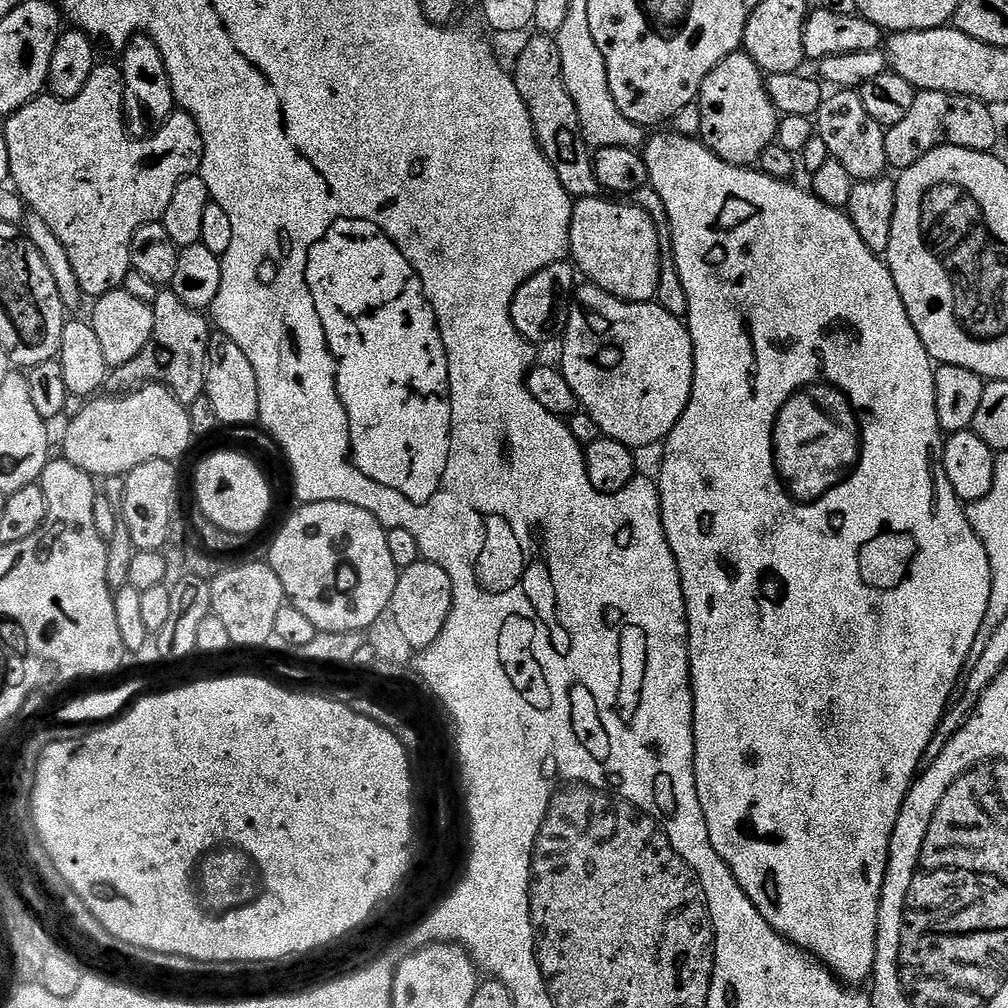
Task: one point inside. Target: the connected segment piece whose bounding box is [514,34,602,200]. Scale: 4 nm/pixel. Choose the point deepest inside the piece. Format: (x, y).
(538, 74)

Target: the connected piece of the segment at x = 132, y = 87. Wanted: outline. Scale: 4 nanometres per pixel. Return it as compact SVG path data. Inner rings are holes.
M144 34L133 36L128 47L123 49L122 56L124 61L119 61L118 67L124 75L124 124L129 136L152 136L178 108L166 62L158 46Z

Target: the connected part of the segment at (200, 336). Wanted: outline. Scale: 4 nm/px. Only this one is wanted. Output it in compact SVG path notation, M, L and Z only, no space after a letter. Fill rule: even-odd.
M161 290L151 306L154 334L150 334L150 342L138 358L126 362L126 366L111 369L106 381L107 391L127 394L146 384L163 384L176 395L180 404L193 404L204 395L204 371L208 369L208 347L213 333L209 317L203 311L186 306L186 302L170 290Z

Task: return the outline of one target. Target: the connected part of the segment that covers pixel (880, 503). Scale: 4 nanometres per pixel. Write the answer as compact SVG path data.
M660 130L647 137L642 155L648 171L648 183L660 195L662 202L666 202L666 214L670 218L678 278L686 289L688 303L686 323L694 346L694 382L690 402L682 418L674 426L667 440L663 441L664 461L660 464L658 487L662 526L666 534L666 542L670 542L670 550L674 550L674 558L678 562L678 570L682 578L682 594L686 602L688 657L692 667L692 700L694 701L692 719L694 774L698 802L702 802L702 814L706 818L706 830L710 834L710 842L714 850L718 850L726 866L732 869L734 878L742 886L746 898L754 902L758 914L762 914L762 918L770 922L770 926L779 936L821 960L839 980L849 986L860 986L863 985L863 980L867 976L869 979L876 970L880 895L884 889L894 826L898 822L898 814L902 810L905 798L908 797L912 781L916 779L929 755L928 747L932 744L932 735L935 734L936 727L939 726L940 719L948 708L948 699L951 698L952 691L955 690L968 660L970 661L972 647L984 625L986 606L990 606L992 589L990 558L986 558L986 546L982 546L978 534L974 534L970 526L965 505L954 494L954 486L950 486L950 478L946 478L945 437L940 430L938 410L934 402L936 368L926 346L922 346L922 338L918 338L918 330L914 330L910 322L910 314L906 314L906 306L902 306L902 294L898 294L898 286L894 286L894 278L890 274L887 263L881 257L875 256L870 246L866 246L866 242L862 242L862 237L858 235L858 230L854 230L854 222L850 222L847 211L826 206L826 202L822 202L807 187L795 188L795 183L775 180L752 166L740 168L736 164L728 164L714 155L699 139L681 136L675 130L664 131L668 130Z

